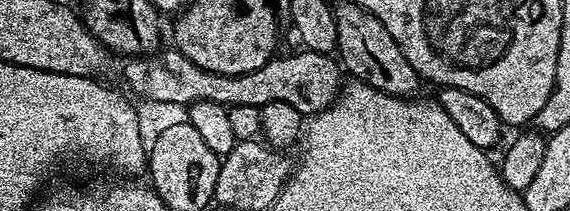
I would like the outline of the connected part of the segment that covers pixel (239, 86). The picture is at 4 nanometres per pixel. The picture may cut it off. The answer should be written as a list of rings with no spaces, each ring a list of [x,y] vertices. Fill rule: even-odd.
[[[167,48],[167,52],[158,50],[149,56],[127,59],[122,68],[127,86],[136,95],[158,104],[189,106],[196,102],[216,102],[229,109],[242,106],[262,109],[268,102],[288,102],[288,106],[296,106],[303,118],[313,118],[333,104],[344,87],[344,72],[339,61],[325,52],[297,50],[291,56],[278,54],[260,70],[229,76],[204,70],[196,66],[196,62],[184,58],[177,48]]]

